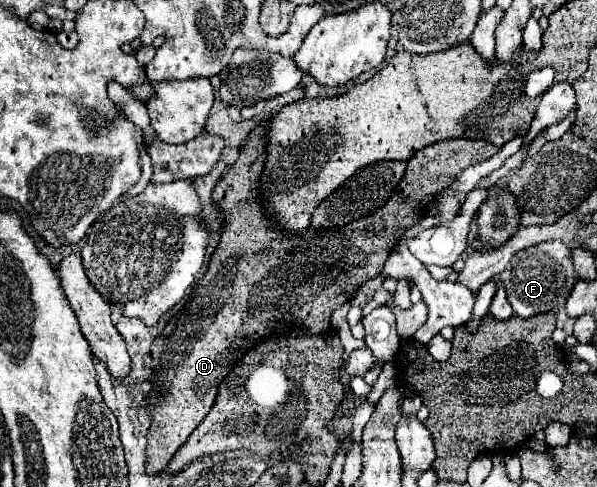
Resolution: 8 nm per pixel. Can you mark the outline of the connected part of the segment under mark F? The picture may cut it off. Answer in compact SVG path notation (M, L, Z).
M548 241L548 243L538 243L534 247L526 247L510 259L508 267L500 275L500 281L508 293L508 301L514 313L520 317L532 317L536 313L560 309L564 307L576 283L572 251L562 241Z

